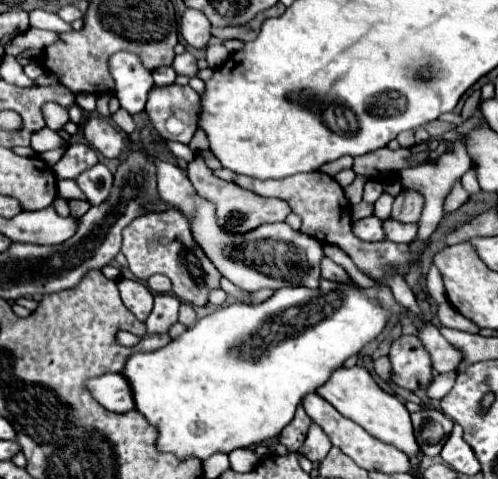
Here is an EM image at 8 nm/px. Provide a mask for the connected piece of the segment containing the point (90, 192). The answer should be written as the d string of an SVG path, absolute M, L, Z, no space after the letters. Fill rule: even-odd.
M96 164L96 166L88 168L86 172L82 172L76 178L76 182L78 182L80 190L86 194L86 200L94 206L108 198L108 192L112 186L112 172L104 164Z

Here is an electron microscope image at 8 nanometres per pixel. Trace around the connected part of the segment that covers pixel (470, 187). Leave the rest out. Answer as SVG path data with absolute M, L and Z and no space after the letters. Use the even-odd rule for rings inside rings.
M474 166L462 176L462 186L470 194L470 198L474 198L474 196L478 196L482 192L480 188L476 188L476 168Z

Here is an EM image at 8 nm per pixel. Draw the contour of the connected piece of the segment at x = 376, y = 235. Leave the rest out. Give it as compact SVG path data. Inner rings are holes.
M368 216L362 220L356 220L354 224L354 234L360 240L382 240L384 238L384 230L382 230L382 220L376 216Z

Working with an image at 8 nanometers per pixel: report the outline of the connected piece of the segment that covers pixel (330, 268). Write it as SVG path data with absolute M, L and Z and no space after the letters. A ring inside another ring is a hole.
M322 258L322 276L328 280L336 280L336 282L344 282L344 278L348 276L346 270L342 266L338 266L336 262L332 262L330 258Z

